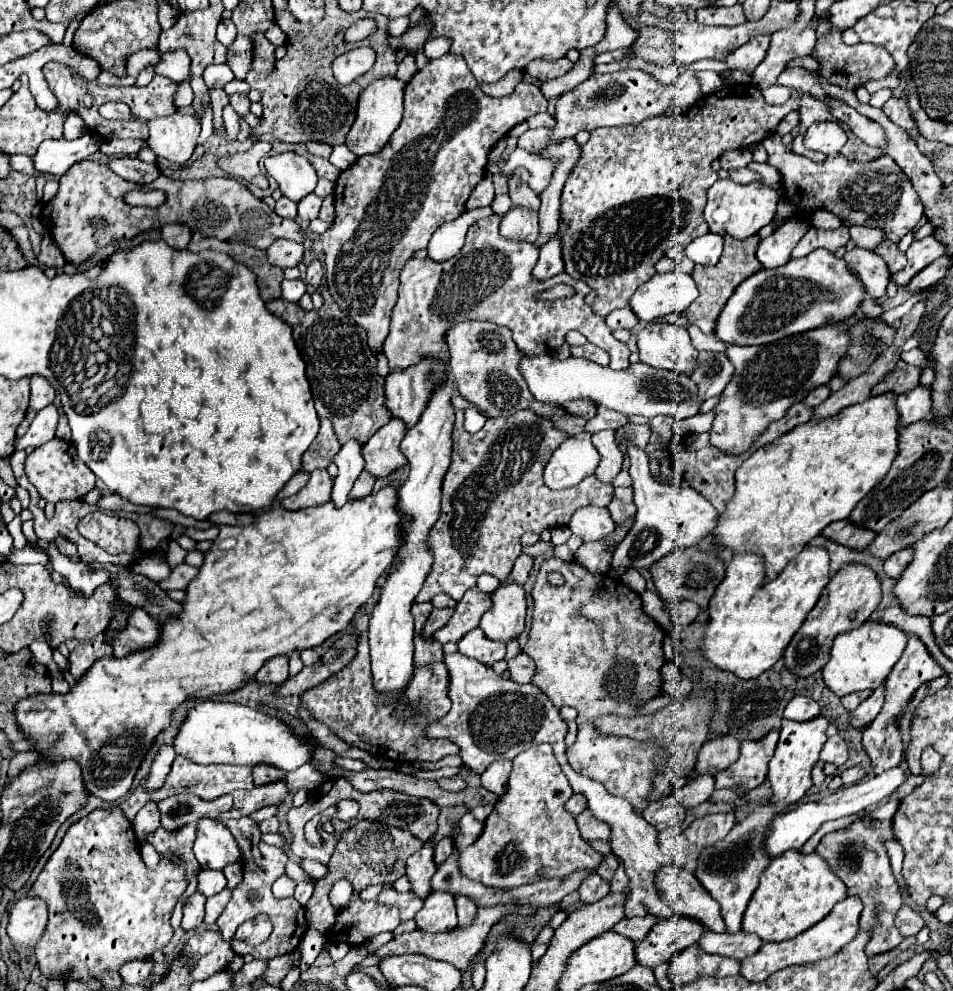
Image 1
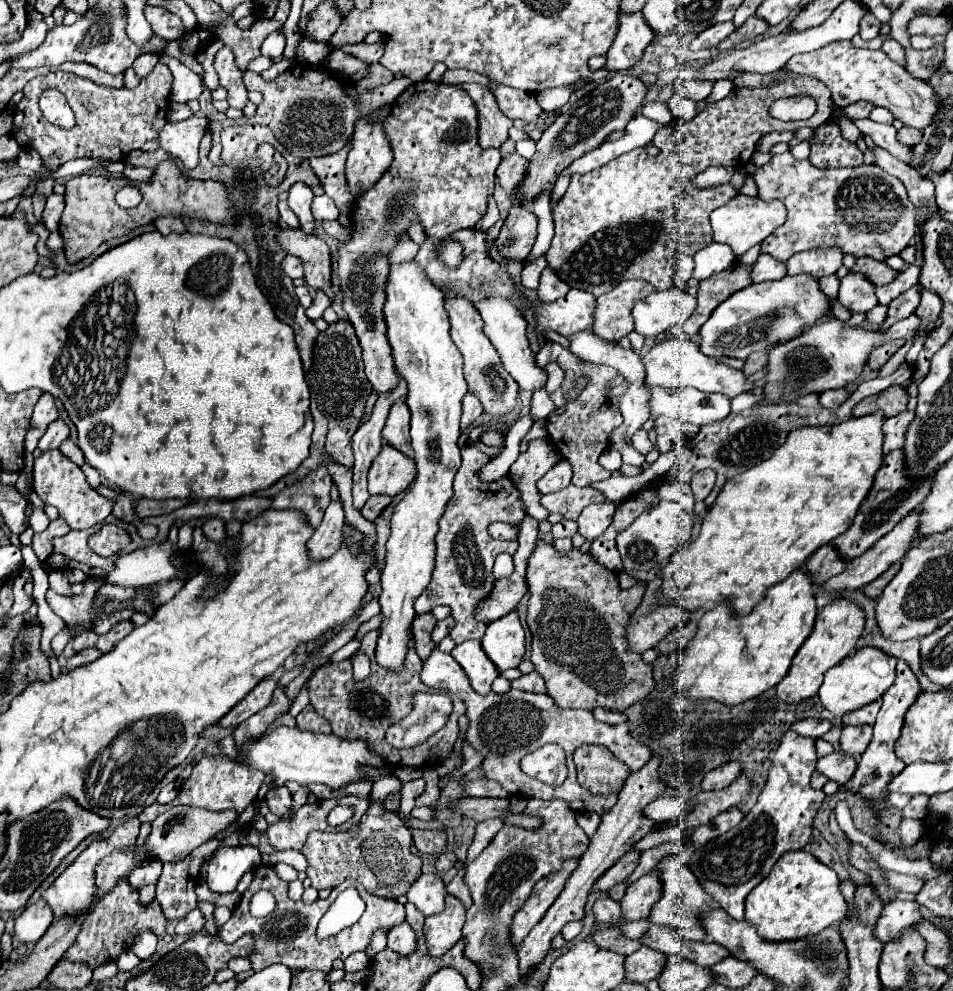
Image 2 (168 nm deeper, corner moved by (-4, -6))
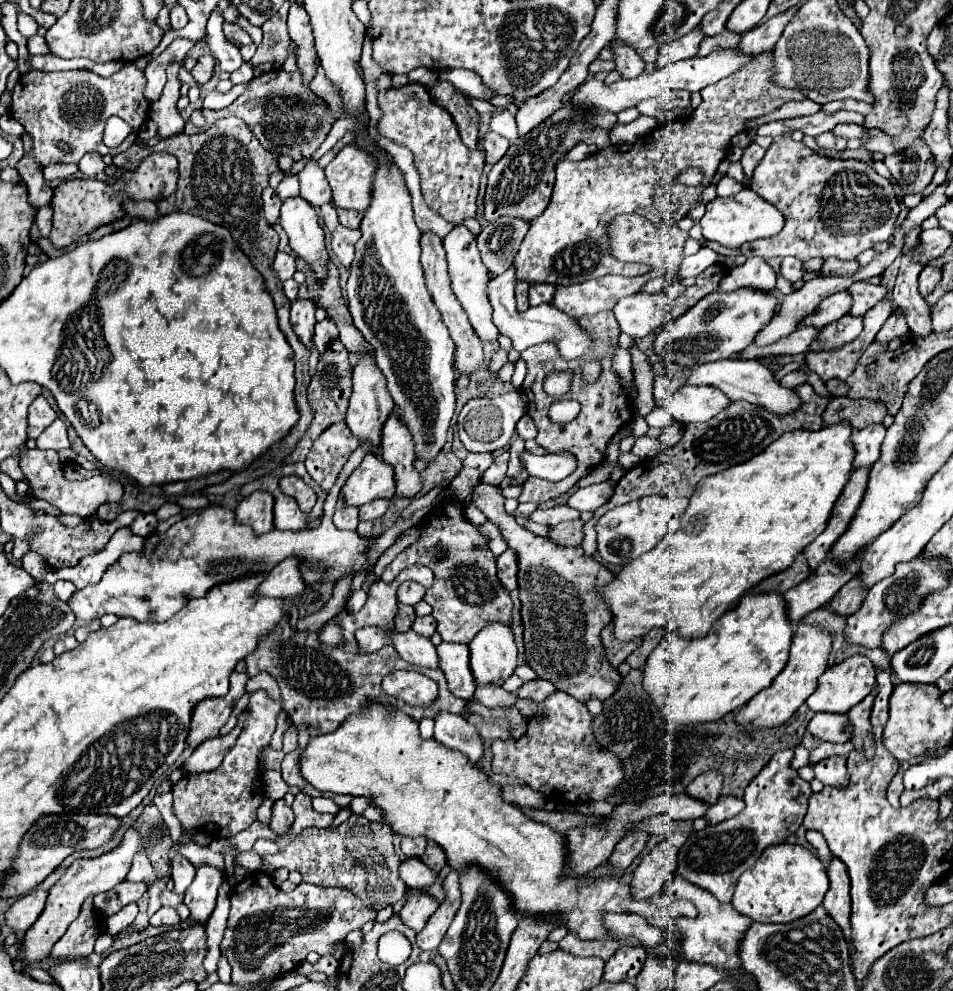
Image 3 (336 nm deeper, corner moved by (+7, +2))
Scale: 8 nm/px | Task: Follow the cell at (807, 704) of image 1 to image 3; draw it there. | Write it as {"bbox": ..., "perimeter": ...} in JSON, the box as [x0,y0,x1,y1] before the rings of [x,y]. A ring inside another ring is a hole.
{"bbox":[807,712,851,742],"perimeter":[[[819,712],[809,720],[807,730],[813,736],[829,742],[847,742],[851,738],[851,724],[847,722],[845,714]]]}

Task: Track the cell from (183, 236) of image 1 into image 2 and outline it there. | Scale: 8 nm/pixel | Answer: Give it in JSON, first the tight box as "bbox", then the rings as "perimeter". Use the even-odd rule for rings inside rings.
{"bbox":[154,216,186,234],"perimeter":[[[162,216],[162,218],[158,218],[158,220],[154,222],[154,226],[156,226],[158,232],[162,232],[162,234],[170,234],[170,232],[182,234],[182,232],[186,232],[186,226],[182,224],[182,220],[180,220],[180,218],[174,218],[174,216]]]}

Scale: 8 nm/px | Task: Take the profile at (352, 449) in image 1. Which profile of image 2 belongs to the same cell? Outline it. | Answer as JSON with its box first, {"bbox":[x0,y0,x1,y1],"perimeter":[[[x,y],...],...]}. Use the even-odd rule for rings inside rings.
{"bbox":[306,502,344,562],"perimeter":[[[332,502],[326,508],[322,524],[314,530],[312,538],[306,544],[310,560],[314,560],[314,562],[326,560],[334,552],[338,552],[338,548],[342,546],[342,526],[344,526],[342,504],[340,502]]]}

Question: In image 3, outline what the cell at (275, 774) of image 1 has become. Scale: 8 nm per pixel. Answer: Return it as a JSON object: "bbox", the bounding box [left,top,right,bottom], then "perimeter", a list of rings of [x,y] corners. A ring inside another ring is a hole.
{"bbox":[269,798,293,832],"perimeter":[[[283,798],[275,800],[269,826],[275,828],[275,832],[285,832],[287,826],[291,826],[291,824],[293,824],[293,810],[291,810],[291,806],[287,806],[287,802]]]}

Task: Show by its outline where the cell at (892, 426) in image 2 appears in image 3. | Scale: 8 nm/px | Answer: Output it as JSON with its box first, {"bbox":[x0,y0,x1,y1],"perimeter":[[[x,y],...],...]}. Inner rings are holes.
{"bbox":[853,424,885,468],"perimeter":[[[869,424],[863,430],[853,432],[853,444],[855,444],[855,468],[871,466],[879,458],[879,448],[885,438],[885,426],[883,424]]]}

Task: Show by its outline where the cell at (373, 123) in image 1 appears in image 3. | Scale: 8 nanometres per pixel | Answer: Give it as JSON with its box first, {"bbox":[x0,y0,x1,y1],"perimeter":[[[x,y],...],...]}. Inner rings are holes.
{"bbox":[325,144,375,212],"perimeter":[[[357,144],[343,146],[325,168],[333,202],[347,210],[365,212],[371,202],[375,168],[375,156]]]}

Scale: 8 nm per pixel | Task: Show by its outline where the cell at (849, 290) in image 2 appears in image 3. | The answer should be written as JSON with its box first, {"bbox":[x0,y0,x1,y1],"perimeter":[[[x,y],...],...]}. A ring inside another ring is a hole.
{"bbox":[803,290,851,326],"perimeter":[[[843,290],[843,292],[835,292],[831,296],[827,296],[825,300],[821,300],[821,304],[815,308],[815,312],[811,316],[807,316],[803,320],[803,324],[811,324],[811,326],[825,326],[831,324],[835,320],[839,320],[841,316],[845,316],[851,308],[851,292]]]}

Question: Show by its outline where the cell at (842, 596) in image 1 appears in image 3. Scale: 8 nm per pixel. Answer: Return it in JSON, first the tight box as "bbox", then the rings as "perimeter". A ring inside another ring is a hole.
{"bbox":[737,624,831,726],"perimeter":[[[797,624],[795,640],[791,644],[791,656],[783,672],[771,682],[769,688],[759,692],[751,698],[745,706],[739,708],[737,716],[741,724],[755,724],[755,726],[781,726],[791,718],[791,714],[815,692],[817,678],[825,672],[831,654],[831,632],[821,628],[819,624]]]}

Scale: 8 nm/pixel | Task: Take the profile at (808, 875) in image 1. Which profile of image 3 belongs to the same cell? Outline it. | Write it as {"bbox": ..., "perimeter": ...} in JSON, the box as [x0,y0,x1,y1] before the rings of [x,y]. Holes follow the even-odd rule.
{"bbox":[731,842,829,924],"perimeter":[[[783,842],[765,848],[755,866],[741,874],[731,904],[743,916],[755,922],[783,924],[811,914],[817,906],[821,906],[827,890],[829,890],[829,878],[819,858],[803,846]]]}

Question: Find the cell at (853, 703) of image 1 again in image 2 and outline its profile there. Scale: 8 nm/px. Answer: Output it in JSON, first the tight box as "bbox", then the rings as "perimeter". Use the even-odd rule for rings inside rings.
{"bbox":[842,702,880,726],"perimeter":[[[874,702],[874,704],[868,704],[868,706],[864,706],[864,708],[852,712],[852,714],[846,714],[846,716],[842,718],[842,722],[844,722],[846,726],[862,726],[862,724],[870,724],[870,726],[872,726],[874,720],[876,720],[878,710],[880,710],[880,702]]]}

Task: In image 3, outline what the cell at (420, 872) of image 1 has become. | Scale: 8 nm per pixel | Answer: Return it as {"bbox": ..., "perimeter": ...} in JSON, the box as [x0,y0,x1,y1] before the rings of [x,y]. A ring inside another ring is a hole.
{"bbox":[401,888,439,932],"perimeter":[[[407,888],[407,894],[405,894],[405,906],[401,908],[401,918],[403,922],[413,928],[415,932],[421,932],[427,918],[435,912],[435,908],[439,906],[439,902],[435,900],[435,896],[423,892],[423,890],[417,890],[417,888]]]}

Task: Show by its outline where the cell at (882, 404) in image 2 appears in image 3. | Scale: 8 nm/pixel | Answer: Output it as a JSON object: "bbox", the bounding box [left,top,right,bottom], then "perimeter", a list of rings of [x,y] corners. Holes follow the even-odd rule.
{"bbox":[823,396,887,428],"perimeter":[[[849,396],[831,398],[829,406],[823,412],[823,424],[835,424],[841,420],[849,420],[853,428],[865,428],[873,422],[883,422],[887,416],[887,406],[883,406],[881,400],[853,400]]]}

